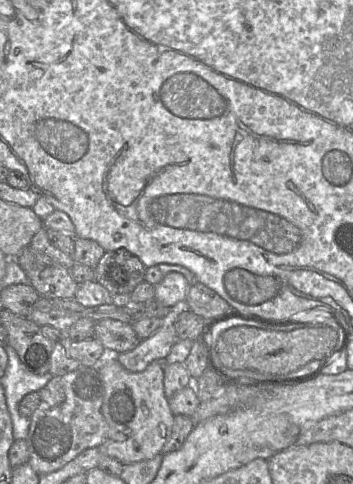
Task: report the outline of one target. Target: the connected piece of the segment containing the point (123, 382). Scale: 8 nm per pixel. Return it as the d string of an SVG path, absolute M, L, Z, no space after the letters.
M108 356L97 369L104 388L101 412L108 424L103 453L124 466L161 454L174 423L164 392L164 362L154 361L142 372L130 372L114 356Z

